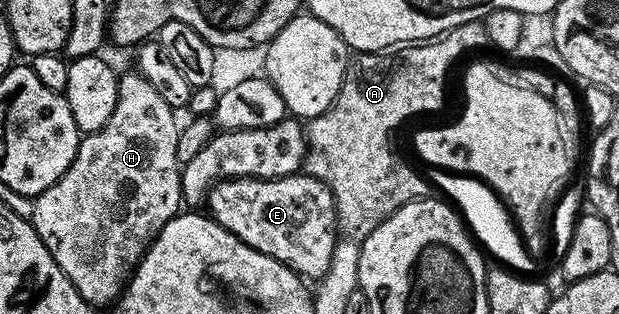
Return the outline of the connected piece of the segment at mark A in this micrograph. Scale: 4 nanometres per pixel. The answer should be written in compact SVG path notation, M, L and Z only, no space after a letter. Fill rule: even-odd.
M476 21L457 25L452 31L414 45L400 45L386 51L364 51L350 60L347 75L341 89L329 109L316 119L310 120L305 127L305 171L324 183L335 198L335 218L337 227L346 238L362 241L377 229L397 209L415 199L432 194L431 187L410 167L395 156L391 148L391 130L402 125L414 115L435 111L443 103L447 91L447 74L451 66L466 51L487 43L487 29L482 22Z

